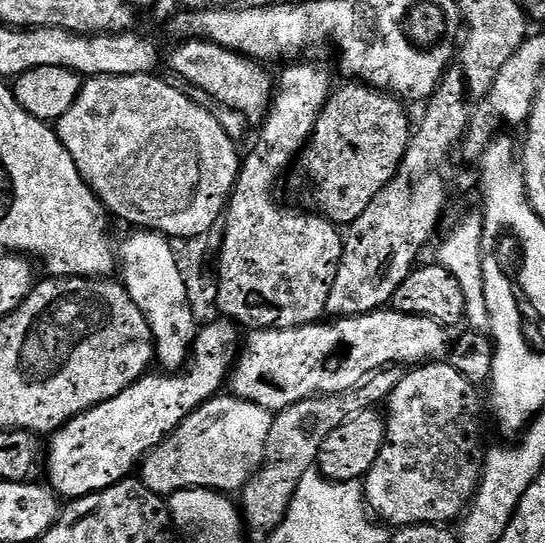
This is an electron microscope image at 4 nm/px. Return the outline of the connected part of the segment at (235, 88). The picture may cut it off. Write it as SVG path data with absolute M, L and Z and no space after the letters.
M185 40L177 43L172 52L172 68L188 84L193 84L200 92L213 96L225 109L237 112L245 121L263 121L272 107L274 80L263 72L257 61L241 56L209 40Z

